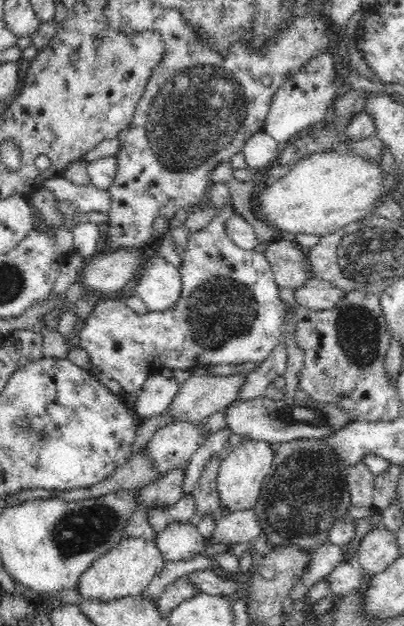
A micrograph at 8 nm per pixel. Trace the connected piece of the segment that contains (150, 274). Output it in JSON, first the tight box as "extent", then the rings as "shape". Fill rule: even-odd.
{"extent":[128,253,181,312],"shape":[[[150,253],[138,270],[138,279],[128,290],[139,296],[149,311],[167,312],[169,308],[175,308],[181,287],[179,269],[157,253]]]}

